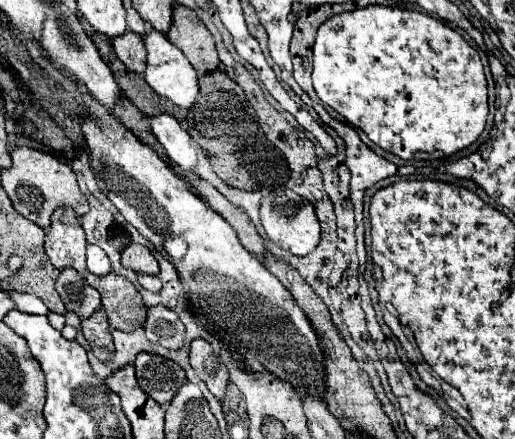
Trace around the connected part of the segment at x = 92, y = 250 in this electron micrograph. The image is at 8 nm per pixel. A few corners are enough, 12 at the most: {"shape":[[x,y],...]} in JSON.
{"shape":[[88,245],[88,271],[110,273],[110,259],[98,245]]}

